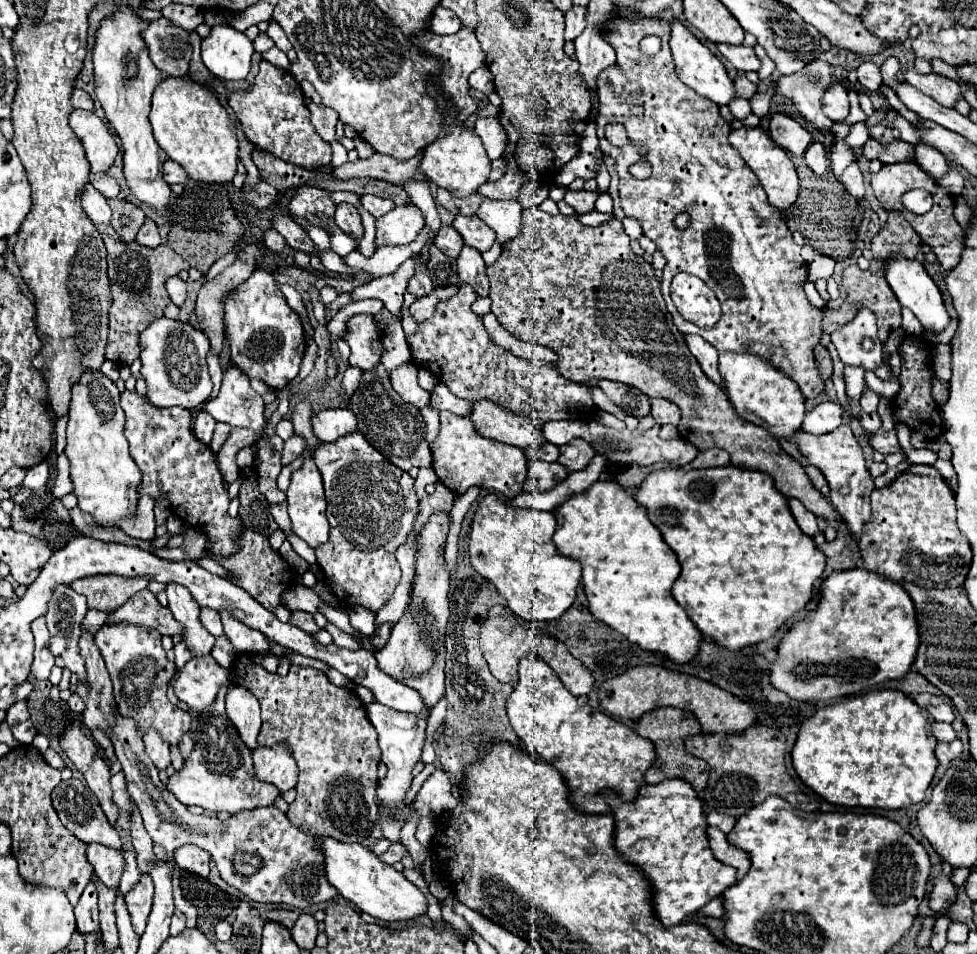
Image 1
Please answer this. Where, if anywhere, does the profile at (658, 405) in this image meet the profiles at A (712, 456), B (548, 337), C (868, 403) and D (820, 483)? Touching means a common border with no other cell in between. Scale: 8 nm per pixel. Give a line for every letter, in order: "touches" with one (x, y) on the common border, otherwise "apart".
A: apart
B: touches (671, 402)
C: apart
D: apart

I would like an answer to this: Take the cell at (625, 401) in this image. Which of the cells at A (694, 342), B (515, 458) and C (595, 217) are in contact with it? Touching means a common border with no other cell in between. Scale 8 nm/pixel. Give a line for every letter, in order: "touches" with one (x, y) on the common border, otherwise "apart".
A: apart
B: apart
C: apart

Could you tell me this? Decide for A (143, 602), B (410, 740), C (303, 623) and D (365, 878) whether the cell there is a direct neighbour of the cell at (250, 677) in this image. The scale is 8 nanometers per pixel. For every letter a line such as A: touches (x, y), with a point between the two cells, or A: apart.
A: apart
B: touches (375, 732)
C: apart
D: touches (339, 840)

